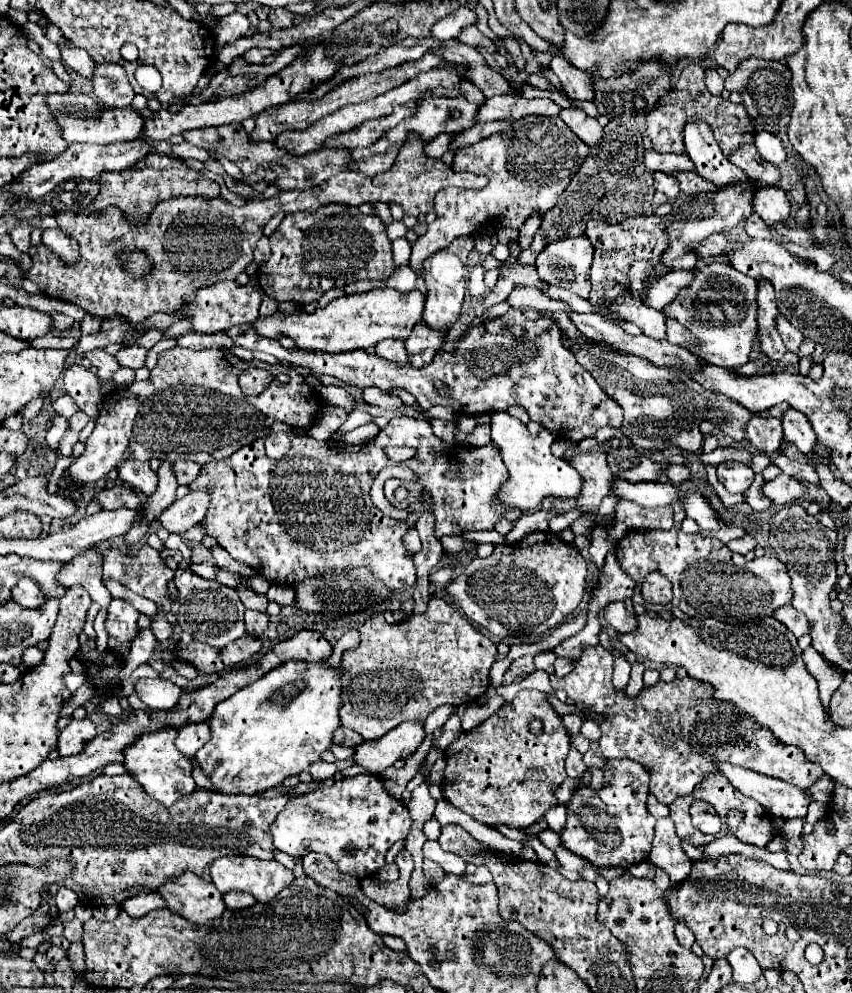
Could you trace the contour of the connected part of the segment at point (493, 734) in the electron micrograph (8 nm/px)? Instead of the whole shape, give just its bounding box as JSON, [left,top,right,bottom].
[443,691,571,829]

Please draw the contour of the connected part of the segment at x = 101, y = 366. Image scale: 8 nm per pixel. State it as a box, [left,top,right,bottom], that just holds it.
[86,349,119,381]

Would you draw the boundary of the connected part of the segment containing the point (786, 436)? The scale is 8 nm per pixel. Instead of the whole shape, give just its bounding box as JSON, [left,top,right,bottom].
[783,409,817,455]

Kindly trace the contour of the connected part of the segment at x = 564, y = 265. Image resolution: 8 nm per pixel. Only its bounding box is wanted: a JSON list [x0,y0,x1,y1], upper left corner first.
[535,235,593,299]

